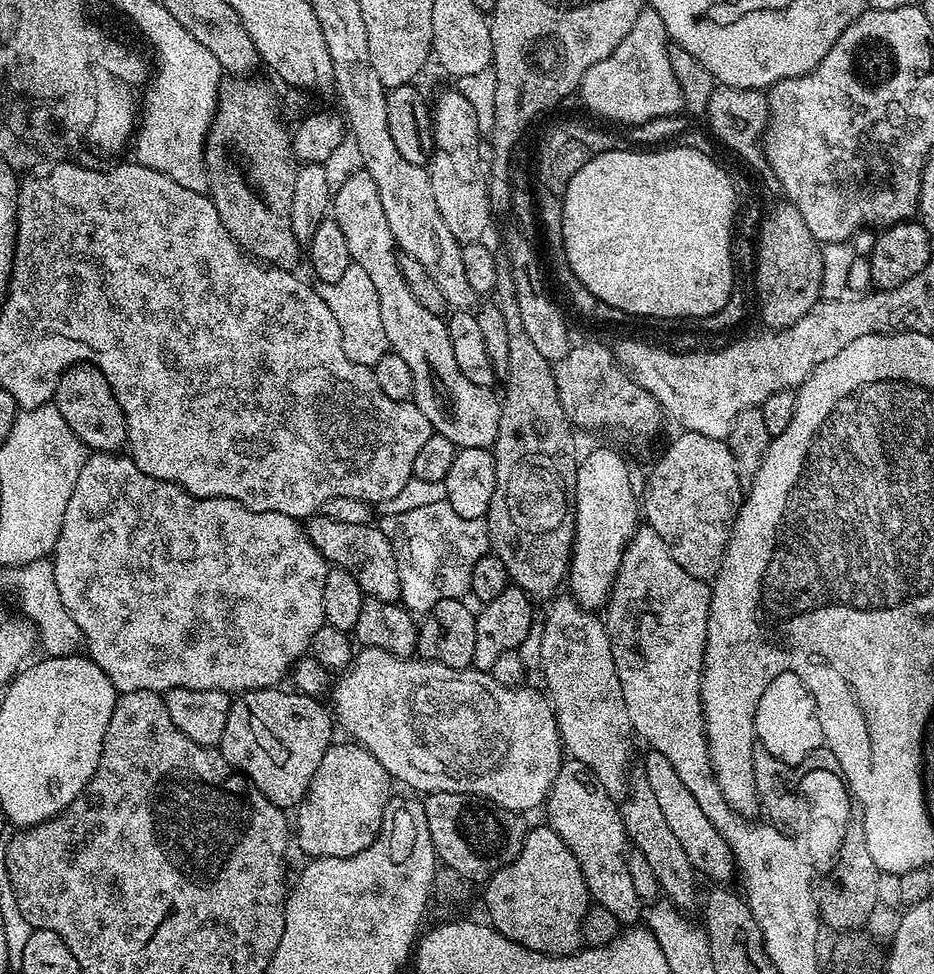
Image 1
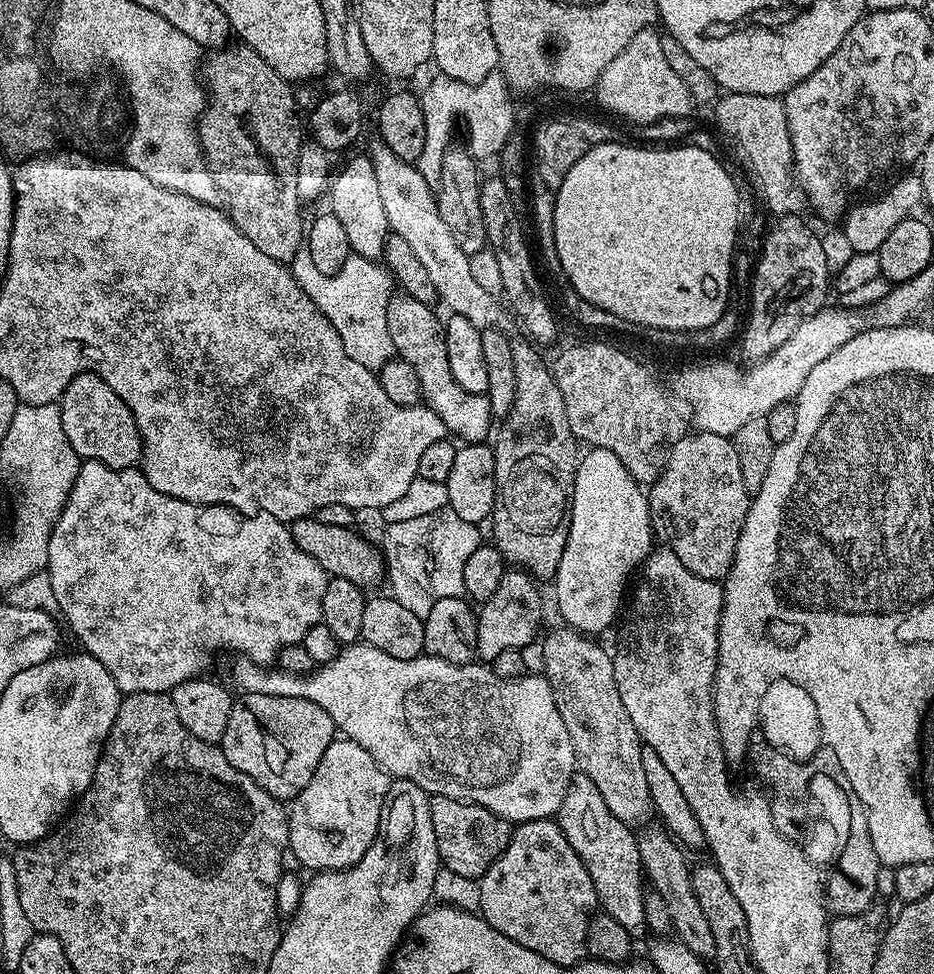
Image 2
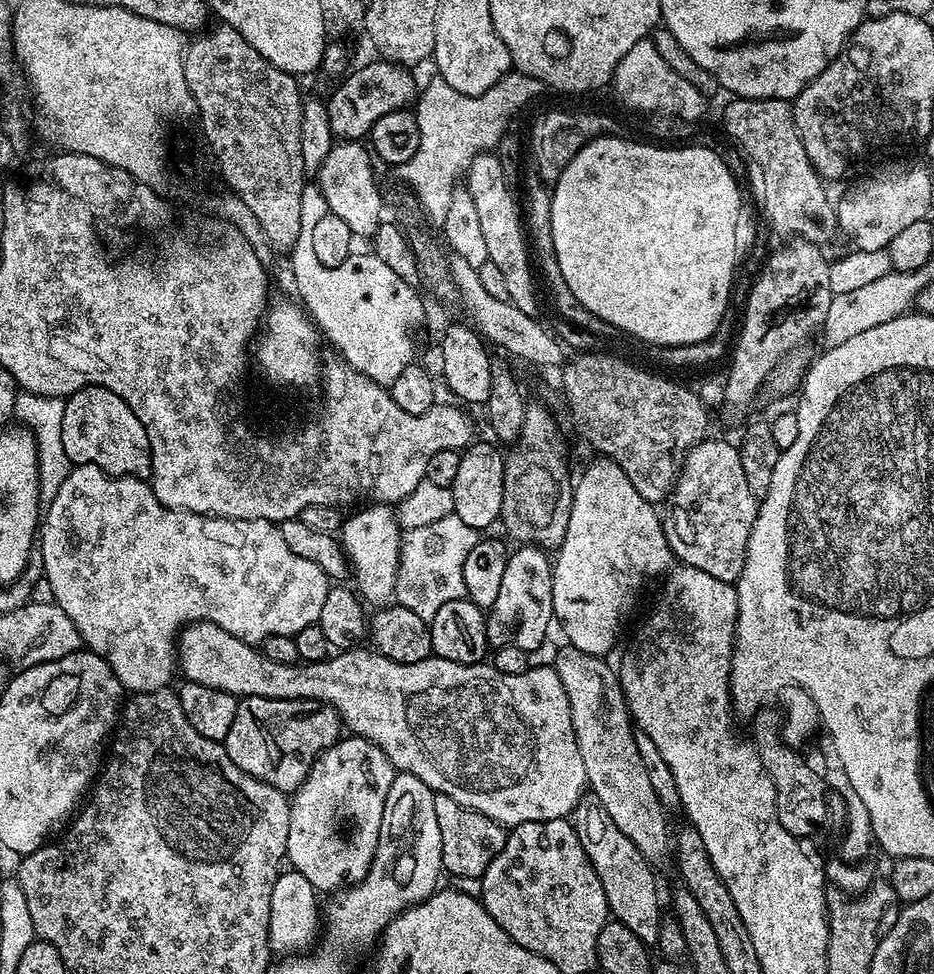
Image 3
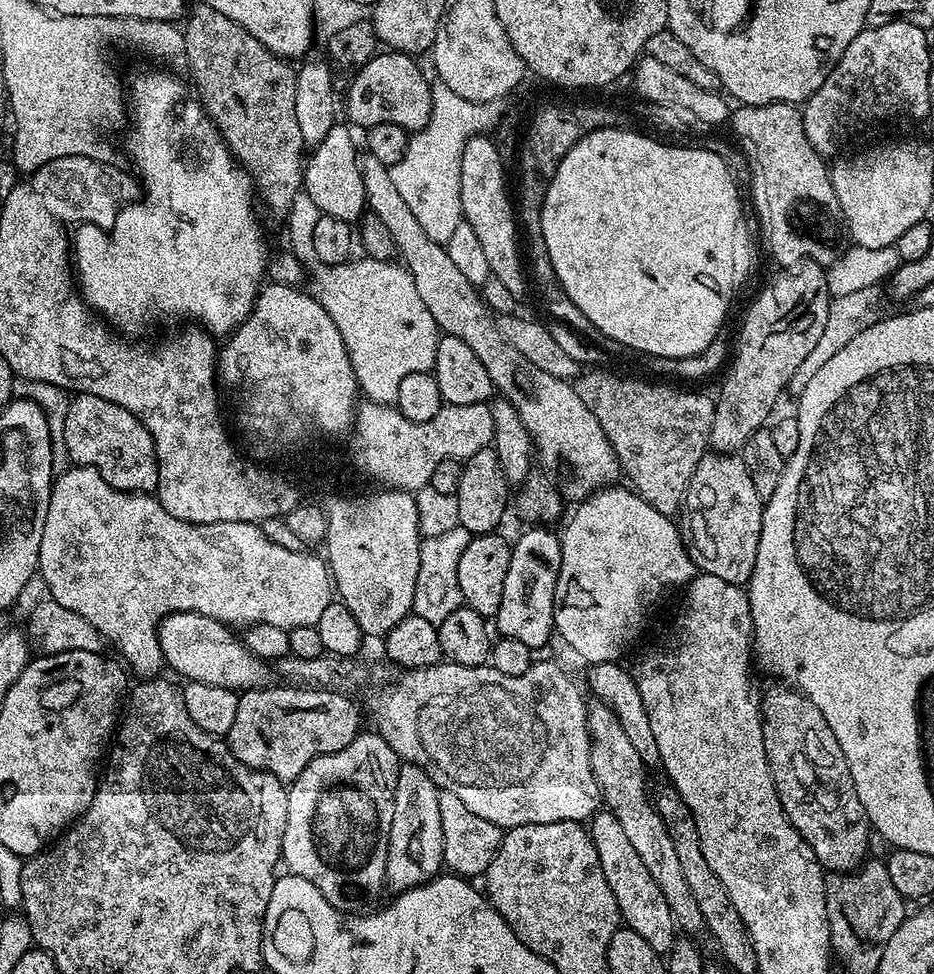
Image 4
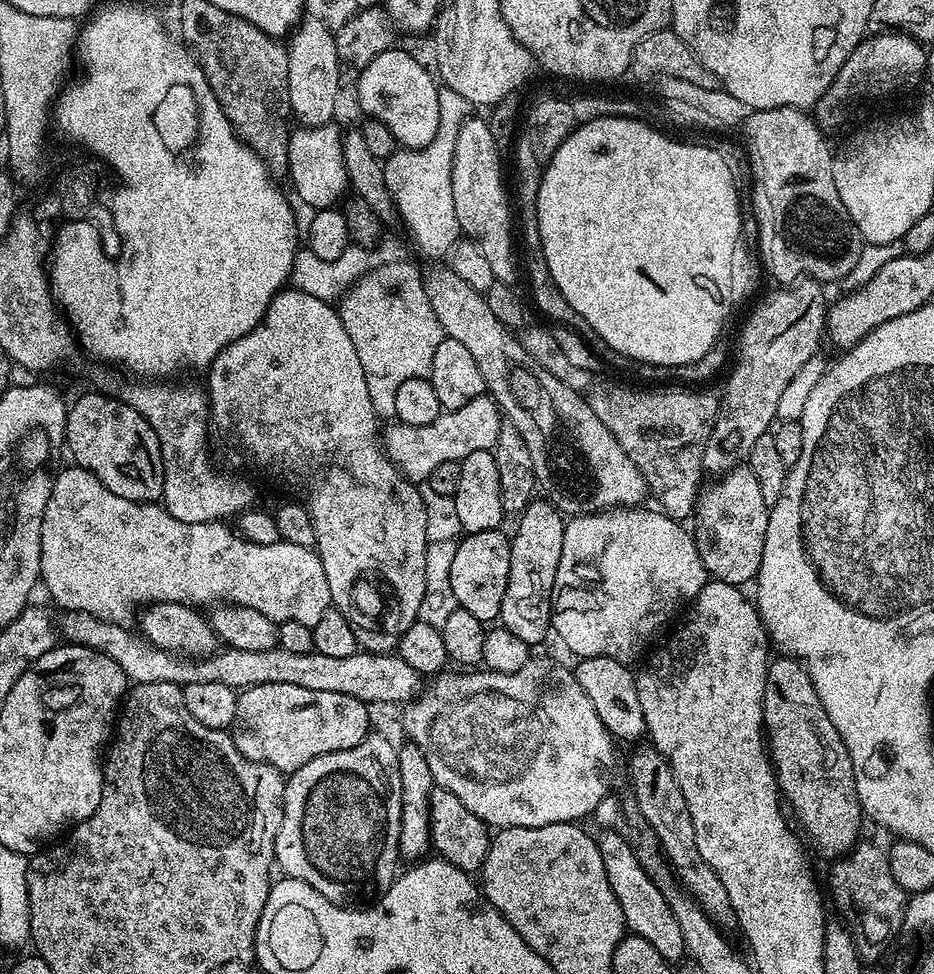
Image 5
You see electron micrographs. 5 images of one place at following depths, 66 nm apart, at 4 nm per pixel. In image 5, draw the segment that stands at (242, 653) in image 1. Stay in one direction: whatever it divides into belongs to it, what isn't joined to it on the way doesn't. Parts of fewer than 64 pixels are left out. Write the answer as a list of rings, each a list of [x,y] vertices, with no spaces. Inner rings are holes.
[[[79,466],[71,467],[55,473],[52,481],[50,502],[46,506],[46,514],[42,518],[40,580],[42,581],[42,588],[44,584],[45,590],[52,595],[53,602],[58,606],[57,609],[69,612],[85,612],[91,616],[97,616],[103,620],[119,624],[127,621],[128,612],[134,611],[133,613],[135,613],[149,604],[178,602],[189,606],[202,606],[200,604],[216,606],[221,602],[227,602],[238,606],[246,606],[250,610],[258,610],[258,614],[266,614],[266,618],[275,620],[277,625],[289,620],[290,622],[302,622],[302,626],[310,626],[312,628],[321,620],[322,614],[326,614],[326,610],[332,607],[330,585],[326,582],[326,570],[322,570],[320,556],[315,550],[283,542],[274,546],[258,546],[254,542],[247,540],[246,537],[241,536],[235,527],[229,526],[224,522],[213,522],[210,524],[206,522],[198,522],[197,524],[194,522],[178,522],[178,518],[170,515],[167,508],[159,503],[149,502],[143,504],[130,498],[118,498],[118,494],[114,494],[110,490],[106,490],[106,486],[102,486],[102,482],[94,473],[87,472],[86,469]]]

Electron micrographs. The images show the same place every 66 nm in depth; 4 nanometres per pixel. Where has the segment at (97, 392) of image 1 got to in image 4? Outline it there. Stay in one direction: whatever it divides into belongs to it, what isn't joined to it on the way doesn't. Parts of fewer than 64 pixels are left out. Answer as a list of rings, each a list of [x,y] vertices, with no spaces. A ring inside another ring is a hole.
[[[76,394],[66,410],[64,449],[73,465],[96,468],[110,486],[123,492],[155,493],[158,486],[156,447],[142,422],[122,406],[94,394]]]

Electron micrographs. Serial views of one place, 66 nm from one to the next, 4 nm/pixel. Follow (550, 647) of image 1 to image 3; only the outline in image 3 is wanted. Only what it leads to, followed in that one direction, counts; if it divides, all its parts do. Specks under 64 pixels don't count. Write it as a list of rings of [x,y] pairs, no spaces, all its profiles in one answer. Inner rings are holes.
[[[571,646],[556,656],[554,667],[558,678],[562,678],[562,686],[566,688],[566,698],[570,698],[570,718],[574,722],[574,738],[578,738],[578,754],[582,754],[582,766],[586,766],[586,778],[591,795],[602,802],[602,810],[610,814],[614,826],[642,850],[642,854],[649,862],[669,859],[670,856],[670,828],[666,809],[662,802],[658,802],[658,794],[654,794],[654,785],[646,774],[646,765],[642,763],[642,754],[638,754],[637,731],[634,729],[631,716],[628,714],[628,704],[624,700],[624,692],[620,688],[617,673],[608,665],[607,659],[591,656],[582,650]]]

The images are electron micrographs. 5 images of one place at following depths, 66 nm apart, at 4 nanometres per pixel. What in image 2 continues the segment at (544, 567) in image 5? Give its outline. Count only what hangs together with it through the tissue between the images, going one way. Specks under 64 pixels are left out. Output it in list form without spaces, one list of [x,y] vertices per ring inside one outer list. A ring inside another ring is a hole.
[[[523,570],[505,571],[498,590],[479,605],[476,625],[478,646],[476,655],[481,661],[491,662],[506,650],[527,649],[527,644],[536,636],[540,619],[544,616],[544,600],[540,597],[541,585]]]

